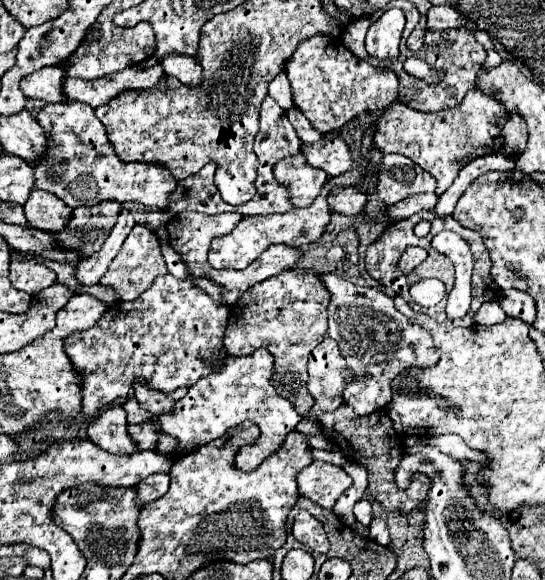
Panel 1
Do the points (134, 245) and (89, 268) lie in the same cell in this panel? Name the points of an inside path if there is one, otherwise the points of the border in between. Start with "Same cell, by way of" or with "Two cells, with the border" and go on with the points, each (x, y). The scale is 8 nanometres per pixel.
Two cells, with the border (99, 283), (99, 280), (105, 275), (115, 256), (119, 253), (129, 232), (136, 225)

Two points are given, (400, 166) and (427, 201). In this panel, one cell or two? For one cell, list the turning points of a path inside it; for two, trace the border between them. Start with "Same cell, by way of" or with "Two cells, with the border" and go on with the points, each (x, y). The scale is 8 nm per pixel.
Two cells, with the border (388, 205), (397, 204), (397, 202), (405, 200), (405, 198), (408, 198), (409, 196), (414, 196), (415, 194), (435, 193)

